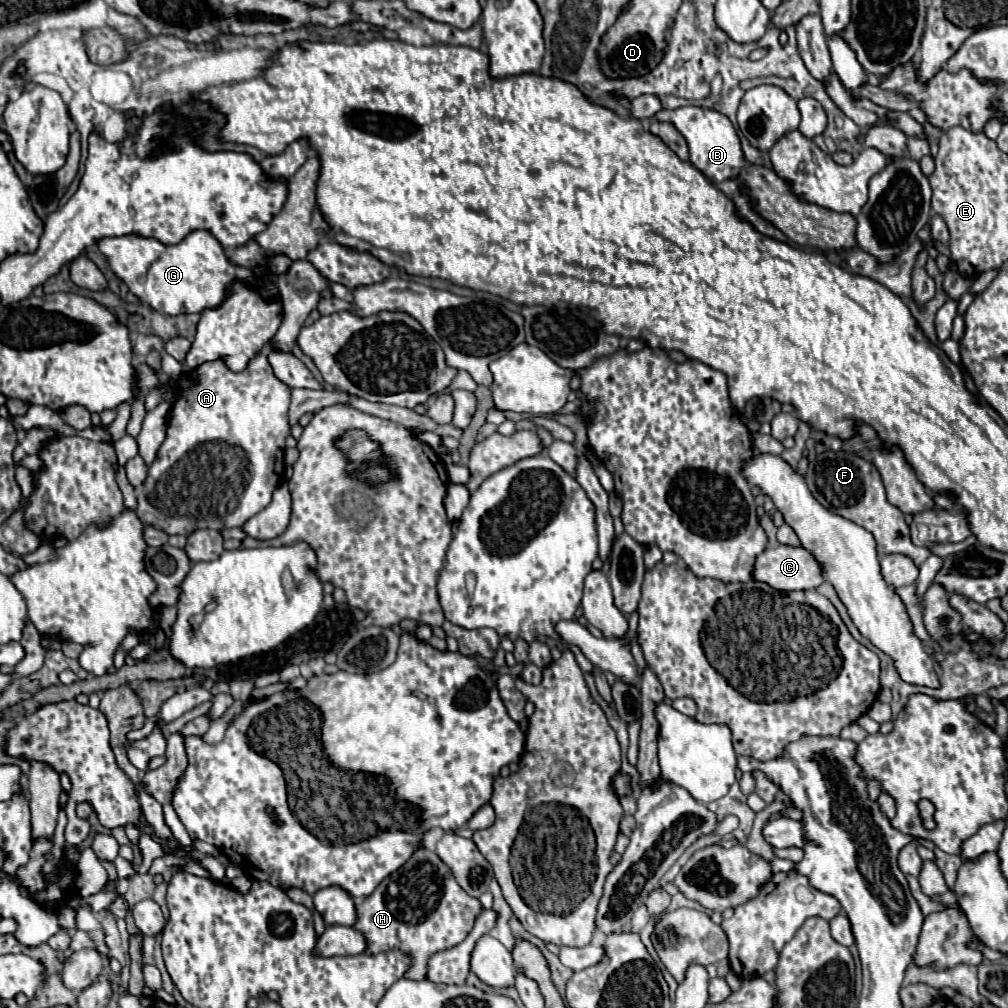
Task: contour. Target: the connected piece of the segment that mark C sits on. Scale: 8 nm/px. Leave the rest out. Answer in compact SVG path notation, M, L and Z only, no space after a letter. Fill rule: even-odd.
M767 547L755 561L755 579L779 591L817 589L823 583L823 567L805 547Z

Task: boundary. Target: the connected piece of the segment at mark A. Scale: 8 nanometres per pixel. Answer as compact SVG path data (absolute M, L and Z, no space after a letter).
M259 351L243 371L235 373L231 371L223 359L215 359L215 361L207 361L207 363L201 363L197 369L189 371L189 373L181 373L179 379L175 381L175 389L177 389L177 397L173 401L173 407L169 411L169 417L167 417L167 437L165 441L161 443L159 451L157 451L157 457L155 461L151 463L149 467L149 473L147 473L147 479L143 483L143 491L139 493L137 497L137 517L141 519L143 525L151 525L151 527L157 527L161 531L165 531L167 535L191 535L193 531L197 529L231 529L231 527L241 527L249 517L253 517L255 513L259 513L261 509L265 509L271 501L271 495L273 495L273 489L281 483L281 477L283 477L283 451L285 451L285 439L287 435L291 433L289 429L289 417L287 417L287 411L289 411L289 399L291 399L291 389L281 383L269 361L267 361L267 353L265 351Z

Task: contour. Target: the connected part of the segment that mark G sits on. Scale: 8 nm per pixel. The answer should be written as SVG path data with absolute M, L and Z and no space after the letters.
M193 231L177 245L163 245L153 237L141 235L103 237L95 245L107 257L111 271L129 287L129 291L157 313L181 315L201 313L207 307L217 307L225 299L227 285L237 279L247 281L249 285L259 285L265 297L279 297L277 287L257 281L245 267L231 265L223 247L209 231Z

